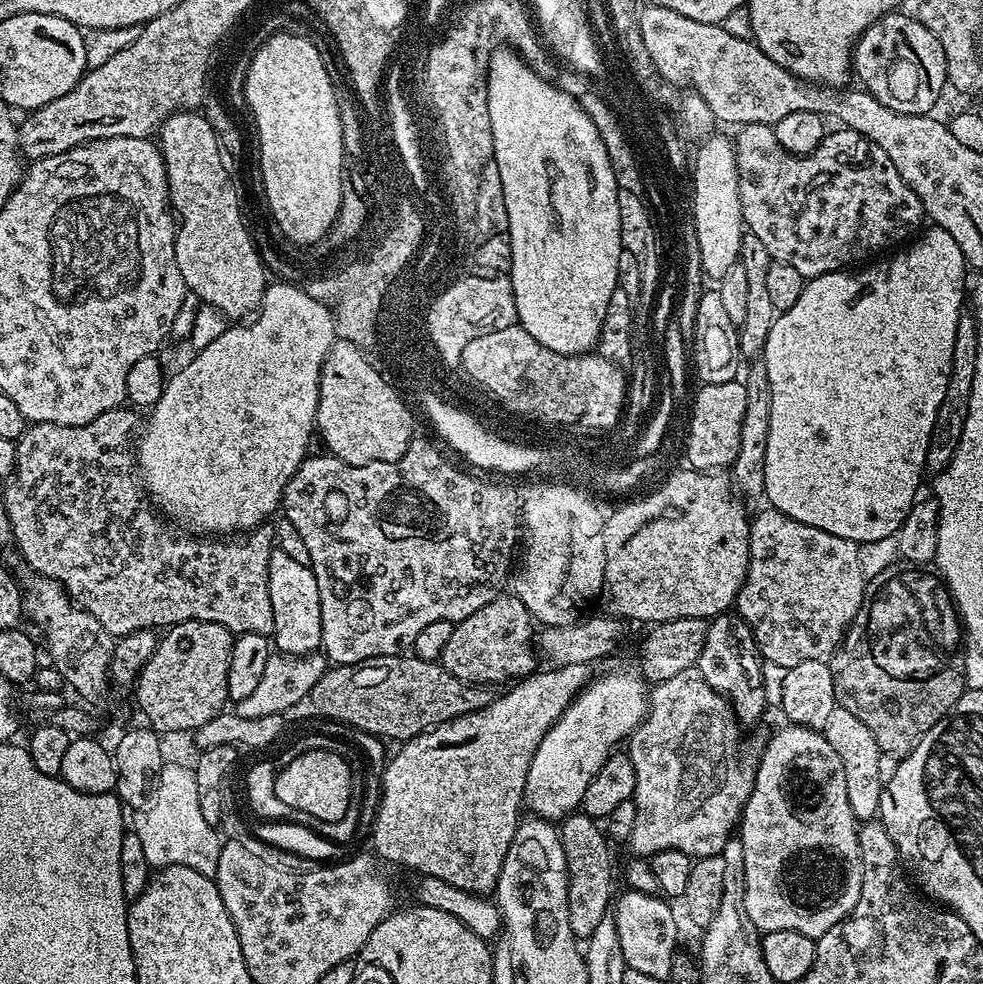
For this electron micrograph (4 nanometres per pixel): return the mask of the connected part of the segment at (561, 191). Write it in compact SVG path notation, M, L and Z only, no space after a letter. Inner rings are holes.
M516 64L516 68L496 68L496 92L492 92L492 122L496 136L496 150L499 156L500 171L503 172L503 194L506 209L512 222L512 242L515 252L516 293L513 301L516 304L516 319L521 328L525 328L530 338L537 340L542 346L554 350L563 356L582 356L591 353L597 347L602 322L606 318L606 306L610 306L610 298L618 290L616 279L620 276L620 256L622 247L620 240L620 224L618 210L618 192L614 171L611 169L610 157L599 137L598 128L583 109L577 97L570 95L563 87L548 83L538 77L526 64ZM512 80L524 80L524 92L528 92L528 80L532 80L532 96L512 96L508 88L512 88Z

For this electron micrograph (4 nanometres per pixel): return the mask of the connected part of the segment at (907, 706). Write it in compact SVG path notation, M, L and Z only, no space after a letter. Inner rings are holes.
M900 562L869 579L864 604L852 619L852 625L844 633L830 663L837 705L850 710L854 718L859 718L870 729L881 752L899 758L910 755L926 733L952 711L966 691L962 624L952 594L939 571Z

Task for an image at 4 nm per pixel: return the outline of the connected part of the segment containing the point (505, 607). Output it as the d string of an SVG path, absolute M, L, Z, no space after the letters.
M513 593L495 596L493 600L486 602L486 606L482 606L482 610L474 610L470 618L459 621L453 627L450 642L446 642L446 650L442 650L439 663L443 664L447 672L454 674L454 678L462 678L470 684L497 686L496 684L502 683L503 680L518 680L534 672L538 666L534 643L536 630L535 627L533 630L532 626L534 627L532 615Z

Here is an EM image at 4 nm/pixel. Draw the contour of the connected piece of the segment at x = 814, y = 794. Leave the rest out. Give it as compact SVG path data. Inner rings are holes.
M785 723L768 740L764 754L760 758L760 766L754 770L752 793L744 804L744 811L738 825L738 835L744 851L744 901L746 914L750 914L750 922L761 933L774 930L798 930L798 934L806 934L813 938L827 936L828 932L839 920L851 916L854 906L862 890L862 854L858 846L858 821L854 810L850 810L850 798L846 798L846 774L842 770L842 758L834 751L834 746L826 742L823 731L814 728L803 728L797 724Z

